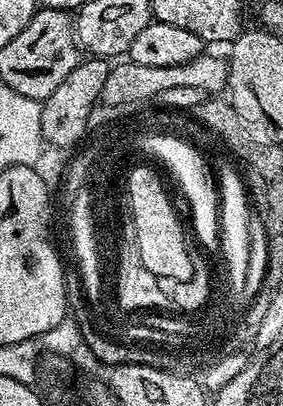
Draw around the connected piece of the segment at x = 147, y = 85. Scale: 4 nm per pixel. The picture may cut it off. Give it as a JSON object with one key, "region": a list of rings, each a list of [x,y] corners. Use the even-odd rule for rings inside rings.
{"region":[[[202,54],[191,62],[179,66],[139,66],[139,62],[126,59],[110,67],[107,82],[103,82],[101,100],[113,108],[125,108],[128,104],[141,104],[144,100],[156,101],[163,90],[175,90],[178,86],[198,88],[207,94],[221,94],[226,91],[229,82],[229,66],[224,59]],[[125,63],[125,64],[121,64]]]}

